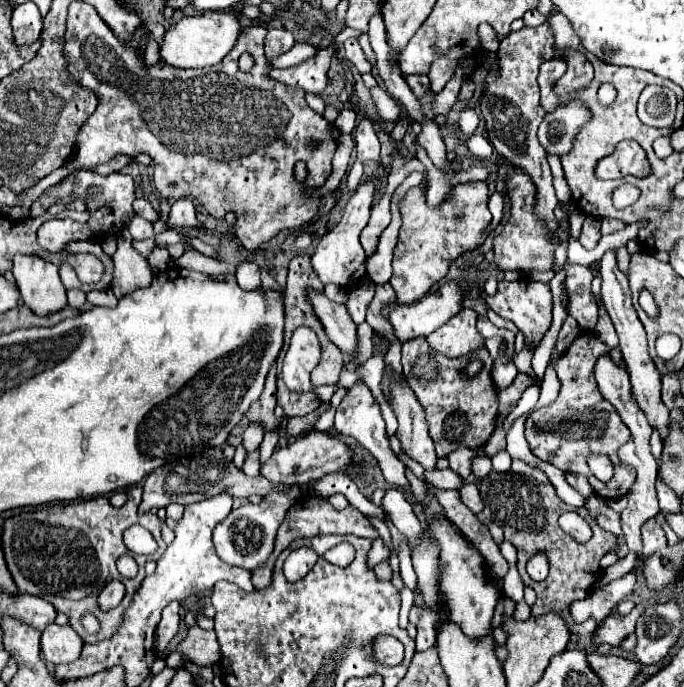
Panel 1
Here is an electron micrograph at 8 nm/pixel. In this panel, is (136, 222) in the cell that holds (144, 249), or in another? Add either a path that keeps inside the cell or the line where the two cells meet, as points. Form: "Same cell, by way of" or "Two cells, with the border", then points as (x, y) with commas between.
Two cells, with the border (133, 240), (146, 240), (147, 238), (155, 236)

